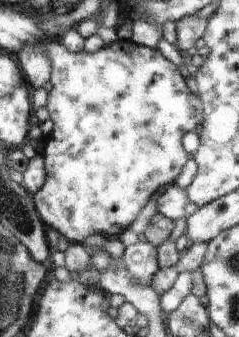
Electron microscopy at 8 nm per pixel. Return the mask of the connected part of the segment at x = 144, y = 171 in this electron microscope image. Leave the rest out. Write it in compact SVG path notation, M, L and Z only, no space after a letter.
M52 38L47 40L45 48L51 62L51 83L53 86L48 95L46 108L49 110L49 119L54 123L54 129L44 140L45 147L42 156L47 172L46 180L42 188L33 196L33 200L37 204L38 214L42 217L42 220L46 221L48 228L57 230L70 243L82 244L92 234L108 234L108 237L116 237L116 234L126 230L138 218L138 214L148 204L150 196L154 192L158 192L158 188L162 188L162 186L168 188L176 180L176 176L182 172L184 164L188 162L191 155L182 148L182 136L186 132L194 130L200 122L203 122L204 108L203 104L200 104L201 98L200 96L194 96L188 90L186 80L178 72L178 66L174 66L170 60L166 60L160 51L152 50L150 47L119 40L104 45L100 50L93 53L87 53L84 50L72 52L69 48L66 48L66 45L59 38Z

